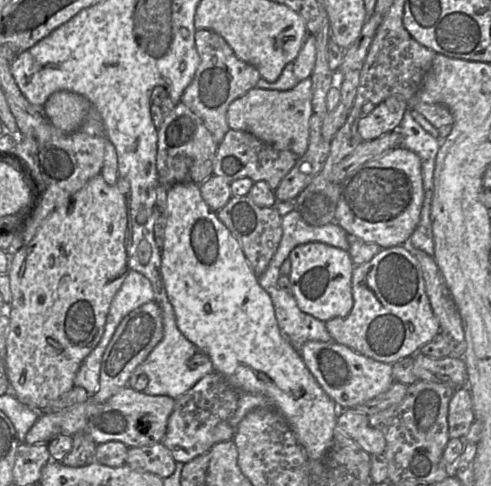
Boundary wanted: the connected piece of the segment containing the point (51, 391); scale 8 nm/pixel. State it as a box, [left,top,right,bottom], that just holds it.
[4,174,130,411]

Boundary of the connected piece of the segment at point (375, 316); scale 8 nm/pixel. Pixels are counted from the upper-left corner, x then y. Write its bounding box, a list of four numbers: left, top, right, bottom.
[325,245,440,364]

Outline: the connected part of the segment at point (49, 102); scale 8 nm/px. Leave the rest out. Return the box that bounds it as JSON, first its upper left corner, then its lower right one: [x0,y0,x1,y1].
[42,90,92,133]

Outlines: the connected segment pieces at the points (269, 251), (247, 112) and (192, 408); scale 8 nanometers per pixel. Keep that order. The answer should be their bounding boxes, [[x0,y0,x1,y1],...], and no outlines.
[[217,195,283,277],[227,78,312,157],[162,373,241,464]]

